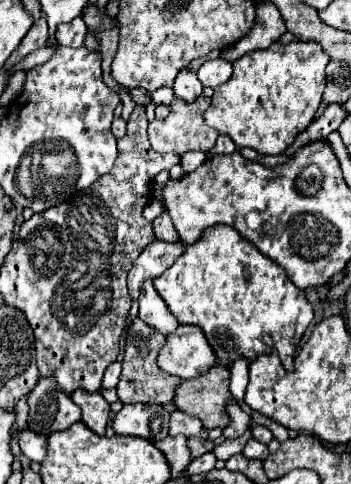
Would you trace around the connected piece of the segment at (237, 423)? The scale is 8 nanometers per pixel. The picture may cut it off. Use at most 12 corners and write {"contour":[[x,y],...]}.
{"contour":[[228,401],[230,413],[228,439],[240,437],[248,427],[250,415],[246,415],[234,401]]}

